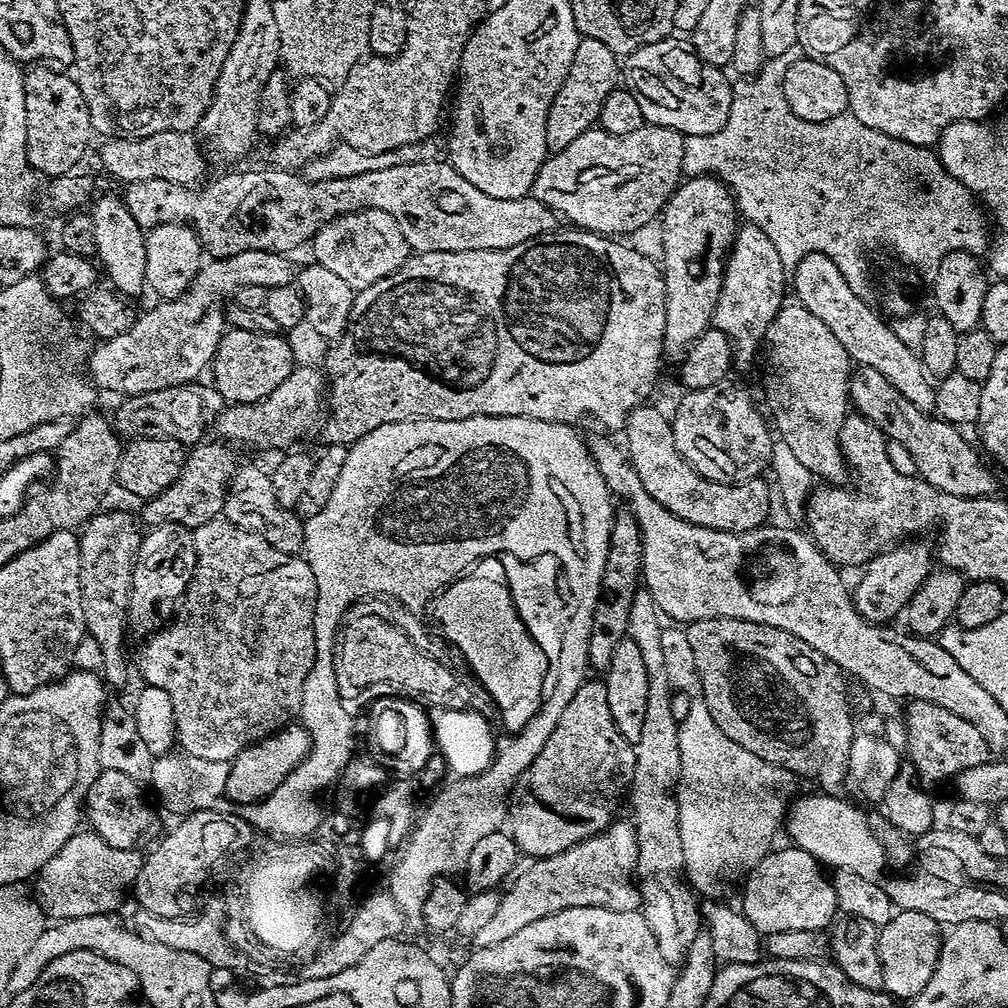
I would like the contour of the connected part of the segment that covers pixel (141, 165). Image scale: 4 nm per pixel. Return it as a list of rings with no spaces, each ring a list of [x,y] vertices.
[[[163,132],[137,140],[108,138],[101,144],[104,144],[100,148],[101,166],[124,186],[146,182],[146,178],[162,178],[162,182],[192,186],[204,172],[206,156],[192,132]]]

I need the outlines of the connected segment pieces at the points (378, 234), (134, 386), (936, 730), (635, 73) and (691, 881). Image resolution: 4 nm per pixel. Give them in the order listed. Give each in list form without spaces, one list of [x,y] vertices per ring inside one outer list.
[[[373,208],[351,212],[326,222],[326,226],[319,228],[312,237],[311,248],[311,259],[338,274],[353,290],[374,286],[374,282],[394,274],[410,255],[406,238],[402,230],[398,230],[398,222],[394,222],[390,214],[382,214],[382,210]]]
[[[248,250],[241,254],[234,254],[228,259],[212,258],[205,261],[192,277],[188,289],[182,295],[170,300],[160,300],[150,307],[144,314],[139,313],[128,331],[109,339],[105,339],[95,349],[91,349],[86,360],[86,370],[91,383],[99,390],[116,392],[119,396],[134,396],[140,393],[157,391],[174,385],[193,383],[203,370],[211,365],[216,356],[217,347],[226,331],[226,301],[235,295],[241,286],[260,286],[277,288],[292,284],[294,268],[288,261],[289,257],[283,253]]]
[[[914,700],[907,705],[908,713],[902,716],[906,733],[906,756],[924,776],[933,776],[940,780],[943,776],[955,778],[968,767],[978,766],[990,760],[986,742],[982,742],[982,734],[966,718],[958,718],[958,714],[950,714],[942,706],[934,706],[934,702]]]
[[[669,38],[627,53],[619,79],[626,91],[634,94],[647,123],[680,132],[685,138],[714,134],[730,118],[732,84],[721,69],[707,64],[685,45],[684,48],[676,38]]]
[[[702,698],[693,699],[690,711],[686,718],[679,723],[679,778],[676,786],[676,805],[678,806],[678,826],[679,826],[679,846],[681,850],[681,871],[685,881],[695,893],[702,893],[706,896],[716,896],[723,892],[724,886],[735,878],[740,872],[745,873],[756,864],[762,856],[767,853],[769,845],[759,844],[760,842],[773,836],[776,828],[783,823],[785,819],[788,805],[791,799],[791,792],[796,783],[796,777],[792,772],[786,771],[784,768],[774,767],[774,765],[766,762],[762,758],[758,758],[756,754],[751,754],[750,750],[742,748],[738,743],[732,742],[722,730],[718,728],[718,724],[714,722],[713,715],[710,714],[709,707],[706,706]]]

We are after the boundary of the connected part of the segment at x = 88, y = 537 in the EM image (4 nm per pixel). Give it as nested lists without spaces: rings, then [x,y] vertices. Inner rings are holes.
[[[101,510],[83,525],[80,538],[80,585],[82,586],[82,614],[87,635],[98,642],[102,650],[102,676],[109,685],[120,688],[128,680],[128,668],[120,657],[120,639],[124,636],[124,628],[128,624],[128,599],[132,593],[132,571],[136,561],[136,552],[142,539],[141,529],[136,529],[137,521],[128,512],[107,512]]]

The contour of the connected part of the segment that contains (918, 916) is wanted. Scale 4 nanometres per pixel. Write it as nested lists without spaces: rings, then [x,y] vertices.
[[[900,910],[879,929],[878,958],[882,962],[883,991],[897,1001],[910,1002],[922,990],[936,969],[942,943],[942,926],[930,914]]]

